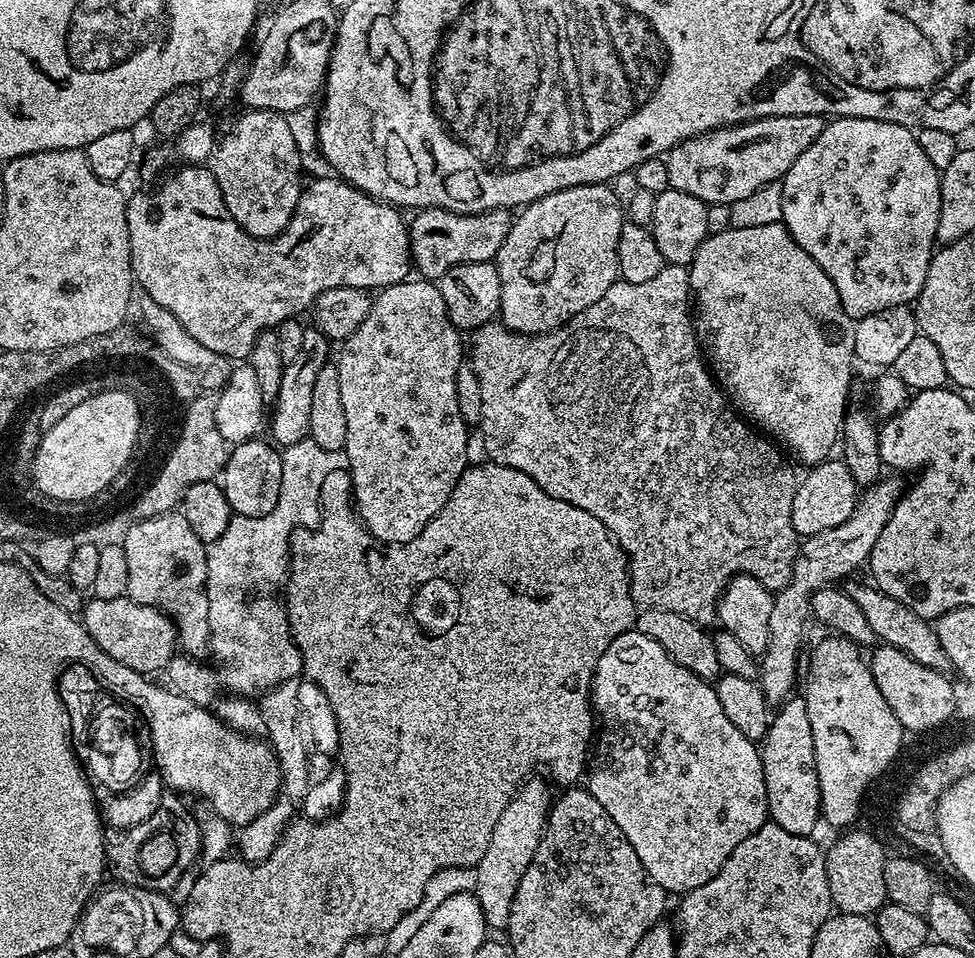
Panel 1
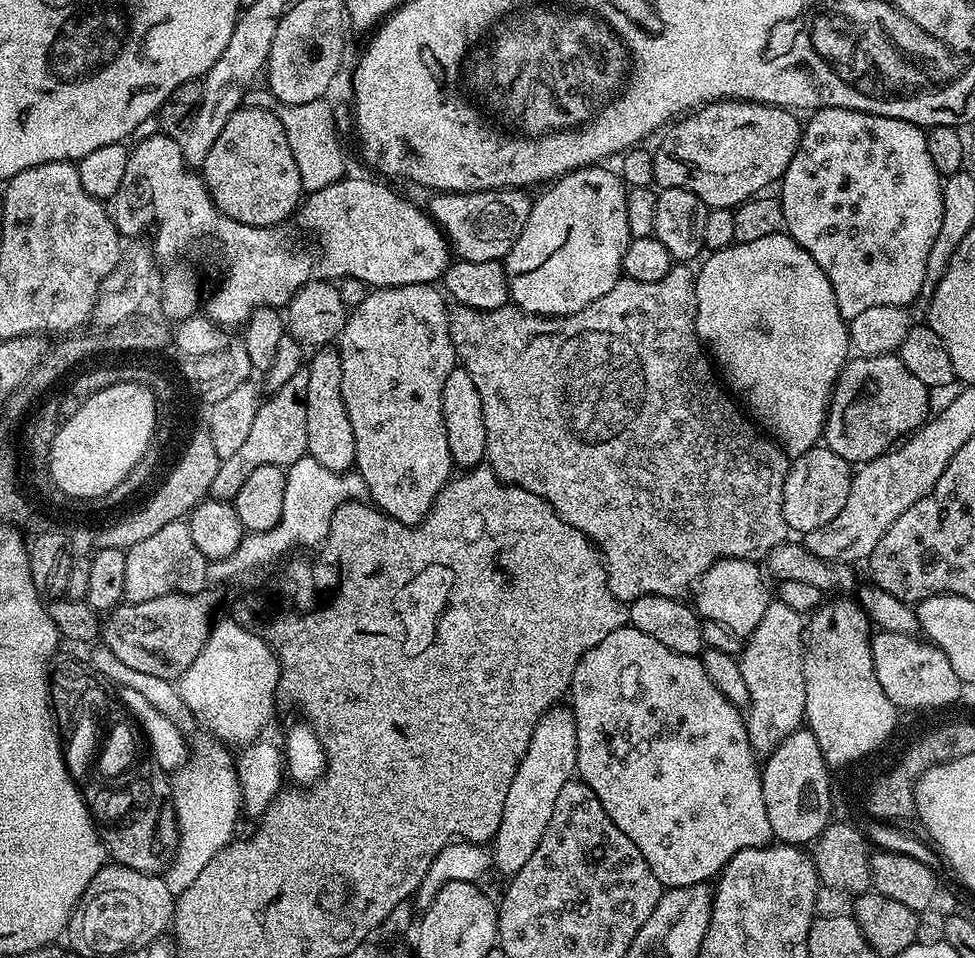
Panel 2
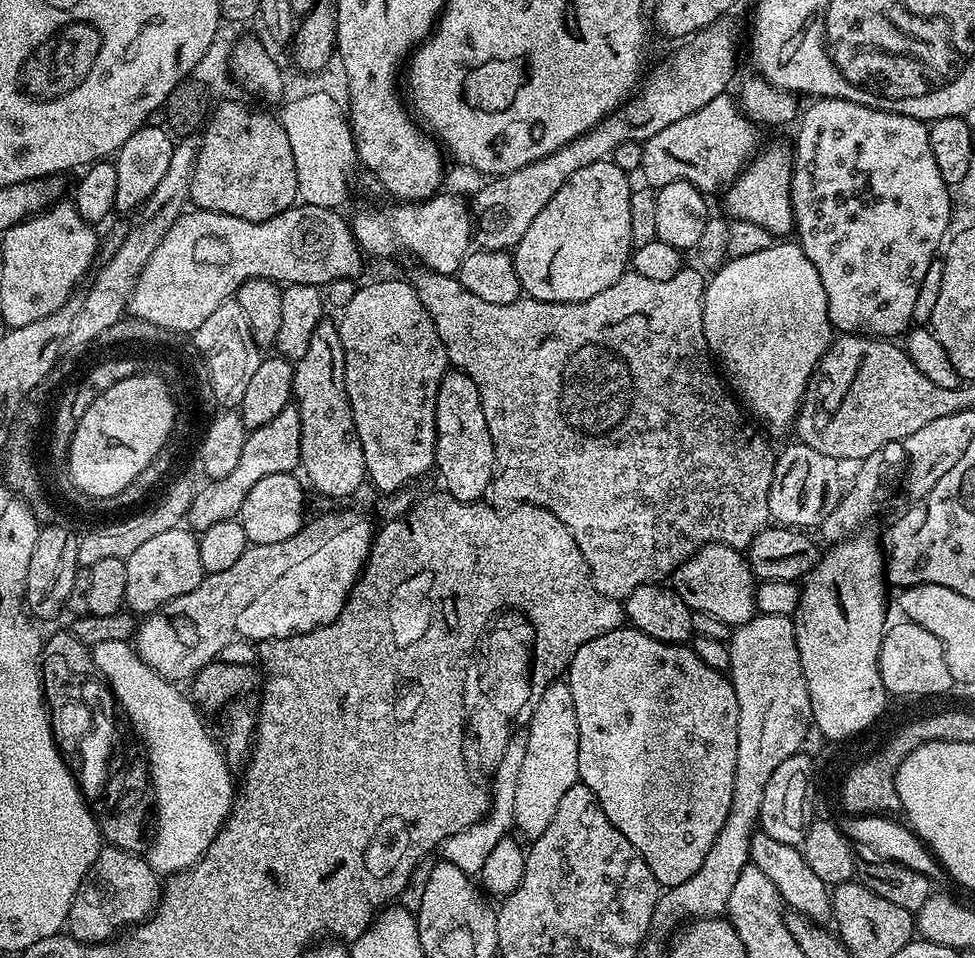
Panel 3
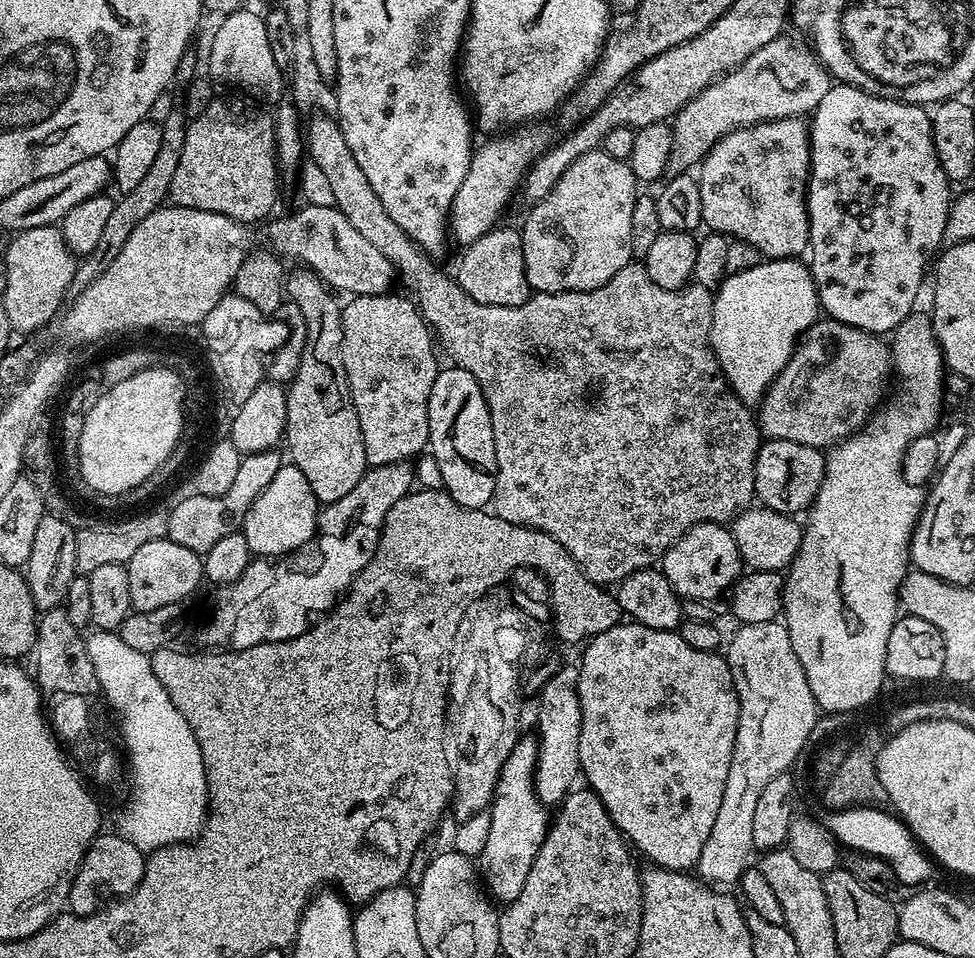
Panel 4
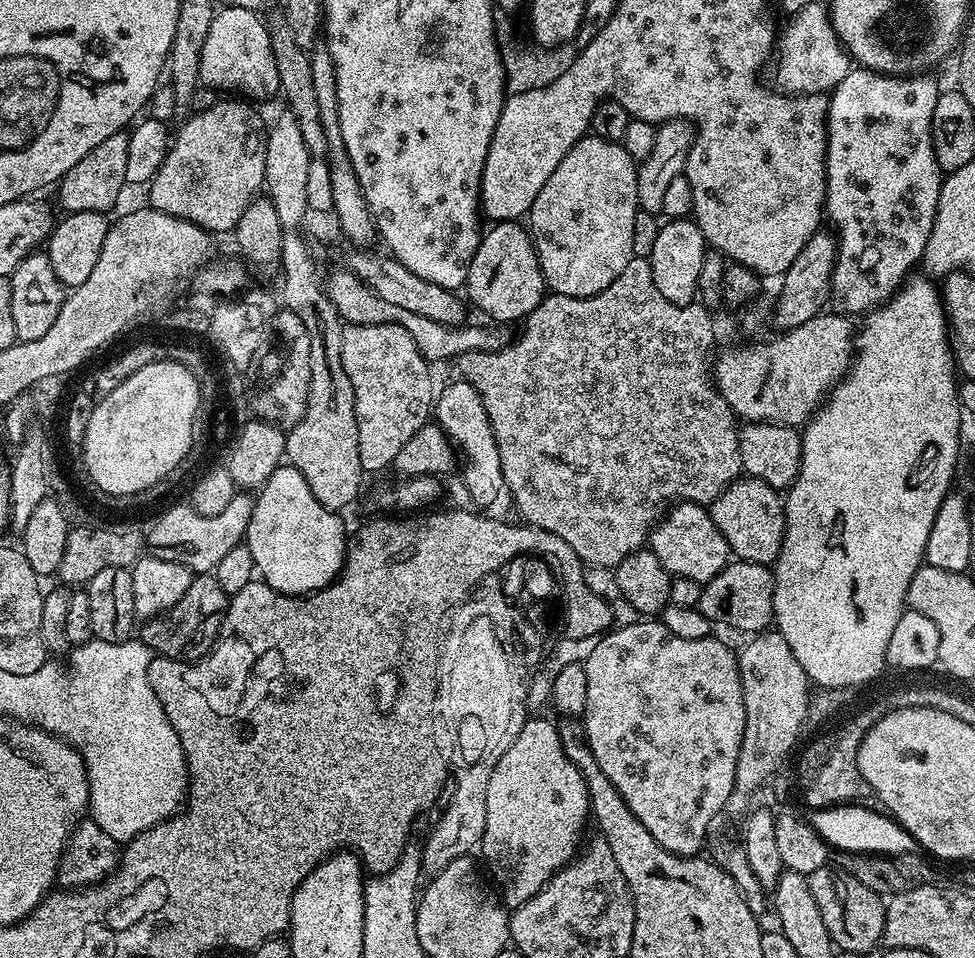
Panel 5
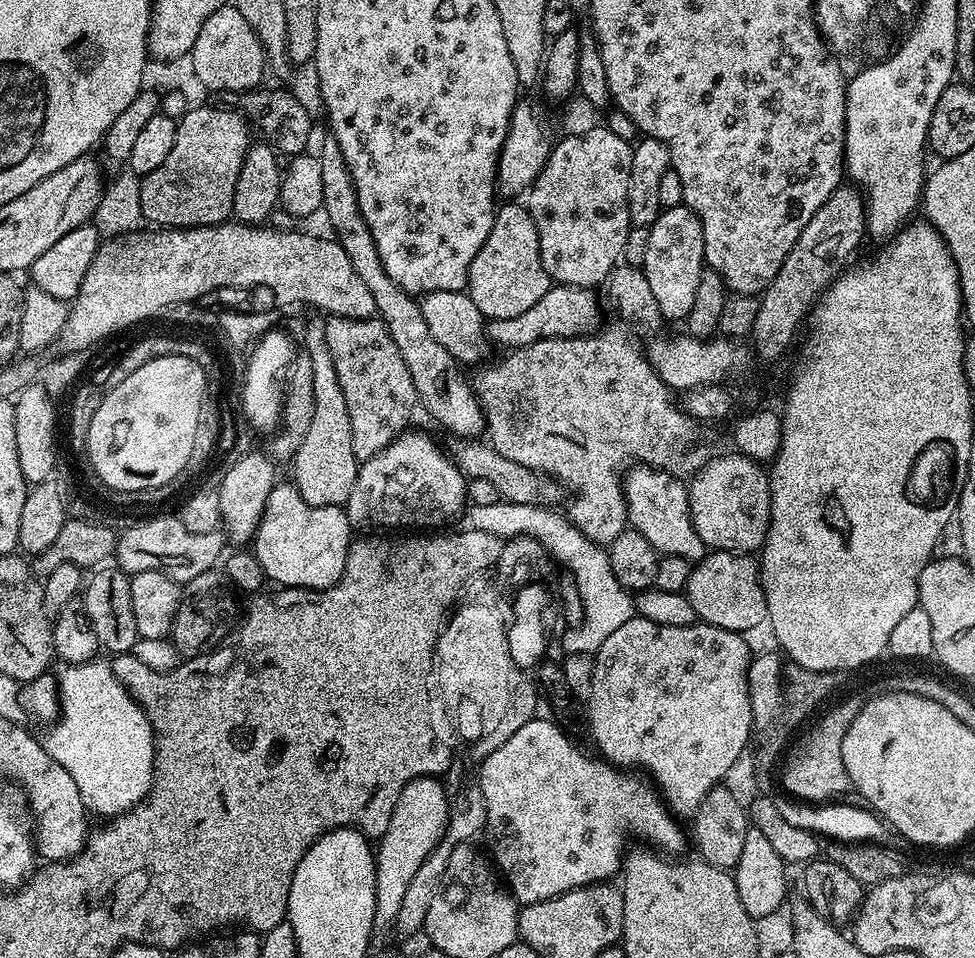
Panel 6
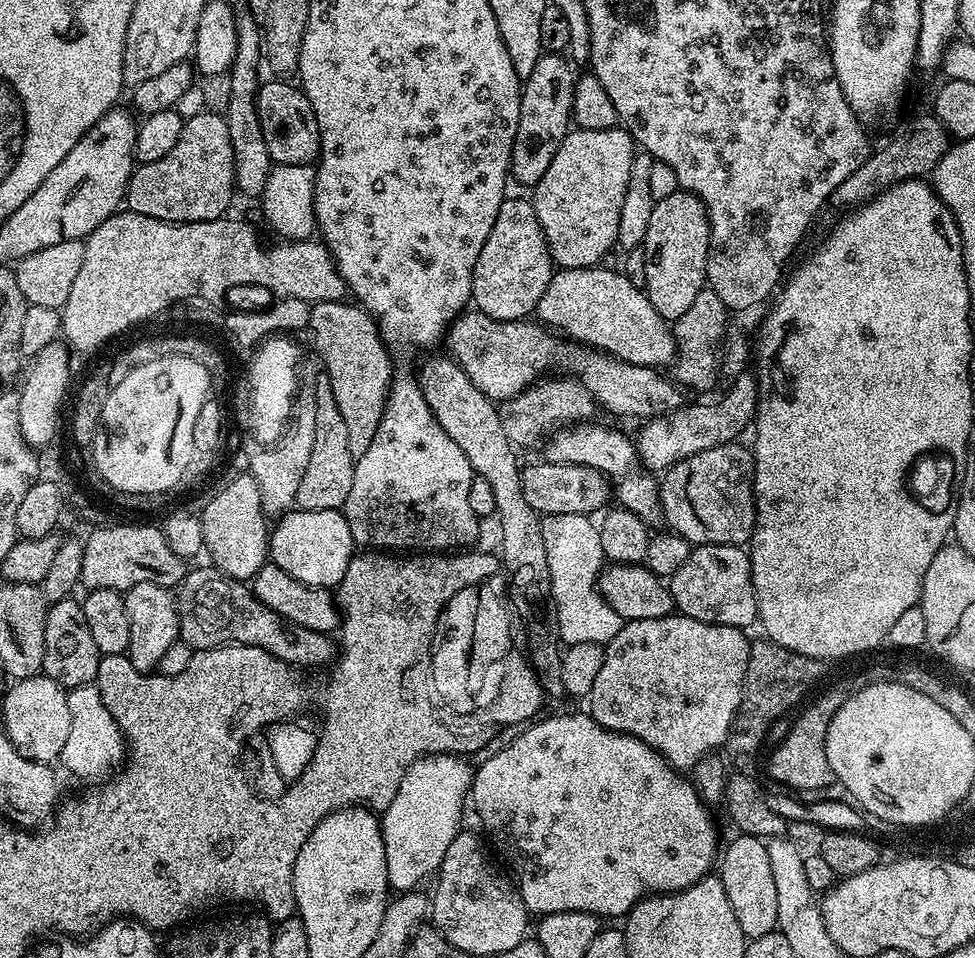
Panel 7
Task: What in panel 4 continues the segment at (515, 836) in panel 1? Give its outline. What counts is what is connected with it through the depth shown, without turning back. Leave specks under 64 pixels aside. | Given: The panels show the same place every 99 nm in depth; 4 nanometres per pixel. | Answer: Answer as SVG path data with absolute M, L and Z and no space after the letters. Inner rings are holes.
M575 663L568 664L565 668L557 667L538 693L540 709L536 724L538 747L534 787L536 797L546 806L559 805L560 801L573 791L577 783L576 776L578 780L581 775L578 758L578 734L582 726L582 706L578 698L579 673L580 669Z

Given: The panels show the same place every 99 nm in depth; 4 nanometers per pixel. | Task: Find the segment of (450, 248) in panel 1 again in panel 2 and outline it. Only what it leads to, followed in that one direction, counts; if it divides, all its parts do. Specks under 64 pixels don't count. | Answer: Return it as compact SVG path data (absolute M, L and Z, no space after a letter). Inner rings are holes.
M501 186L493 192L441 192L433 195L433 200L426 204L426 211L459 259L503 261L514 242L518 242L518 234L522 234L526 218L530 218L534 200L524 192L527 191L520 186Z

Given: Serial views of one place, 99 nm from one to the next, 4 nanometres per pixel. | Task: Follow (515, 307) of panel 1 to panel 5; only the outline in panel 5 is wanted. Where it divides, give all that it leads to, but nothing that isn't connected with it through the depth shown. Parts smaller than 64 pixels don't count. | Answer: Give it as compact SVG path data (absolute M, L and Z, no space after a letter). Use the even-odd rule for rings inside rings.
M585 134L577 144L558 162L558 170L550 174L546 186L534 198L534 206L526 217L527 227L532 234L532 245L536 248L544 283L557 296L593 296L634 259L634 218L640 211L638 202L637 161L624 149L623 143L603 140L591 134Z

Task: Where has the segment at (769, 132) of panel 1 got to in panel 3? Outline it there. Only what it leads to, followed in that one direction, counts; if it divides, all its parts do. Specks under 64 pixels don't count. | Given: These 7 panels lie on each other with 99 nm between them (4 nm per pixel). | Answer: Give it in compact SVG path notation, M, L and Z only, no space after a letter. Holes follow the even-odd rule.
M725 94L714 98L714 102L706 102L702 110L673 122L666 126L666 130L654 134L654 138L644 141L642 150L642 162L640 163L639 175L644 176L643 183L655 190L662 186L670 186L670 182L685 180L690 182L699 192L711 194L719 193L725 185L730 185L740 177L748 161L756 155L758 143L756 144L757 125L748 119L744 109L740 107L731 95Z

